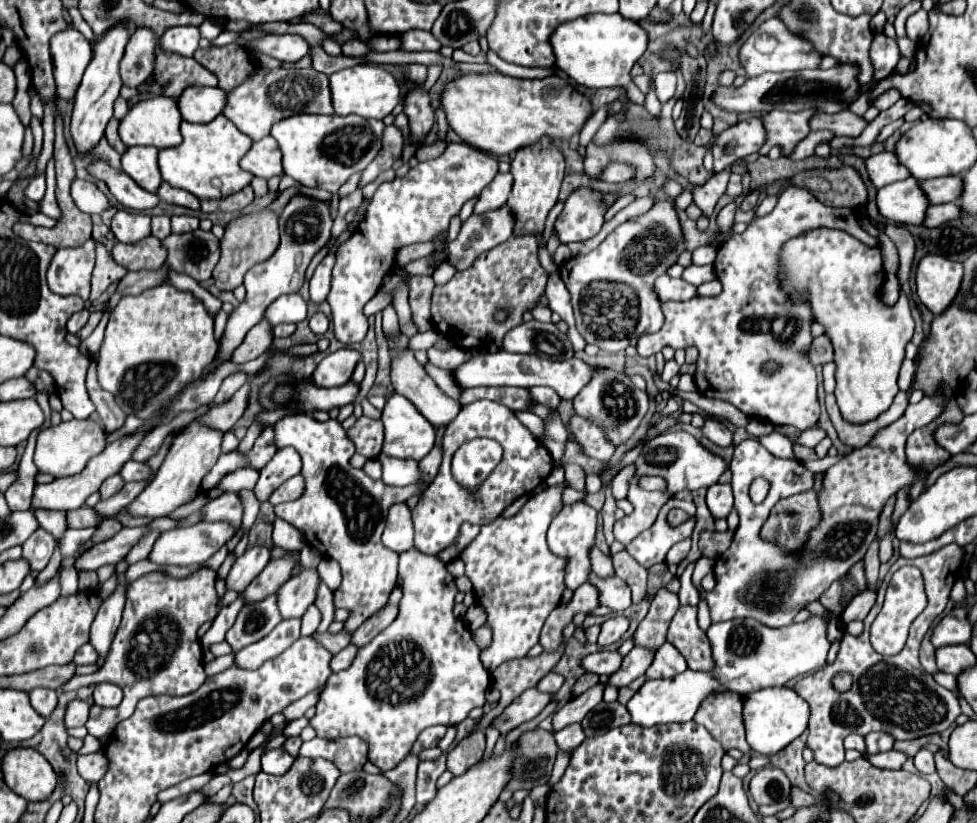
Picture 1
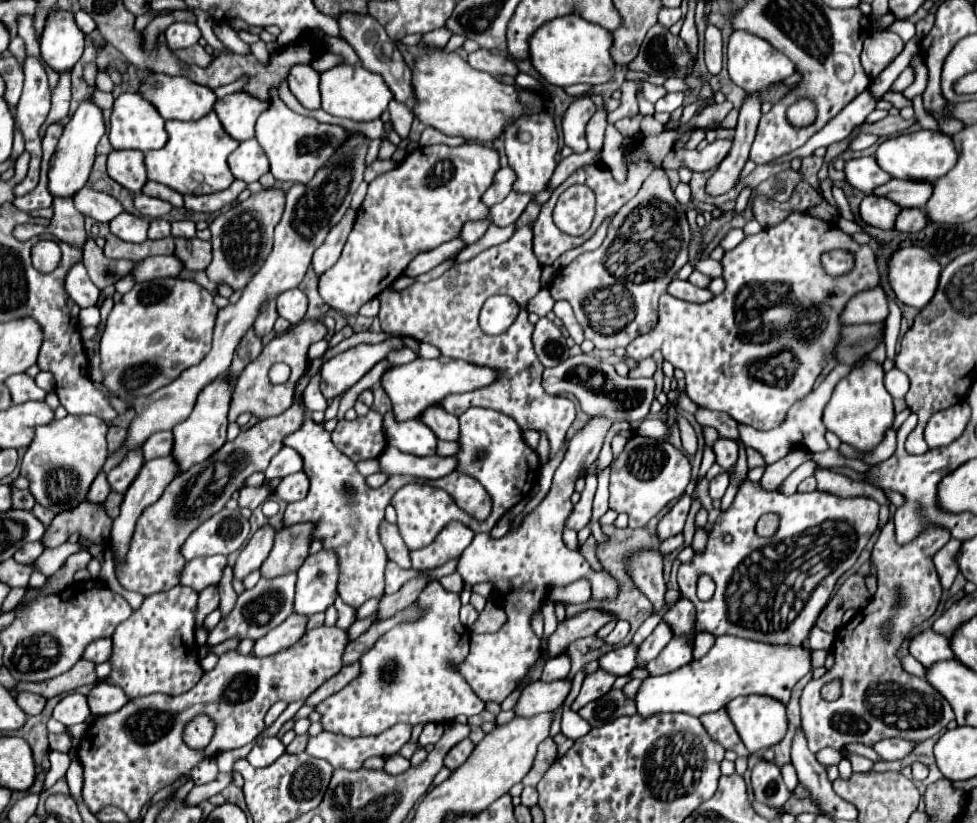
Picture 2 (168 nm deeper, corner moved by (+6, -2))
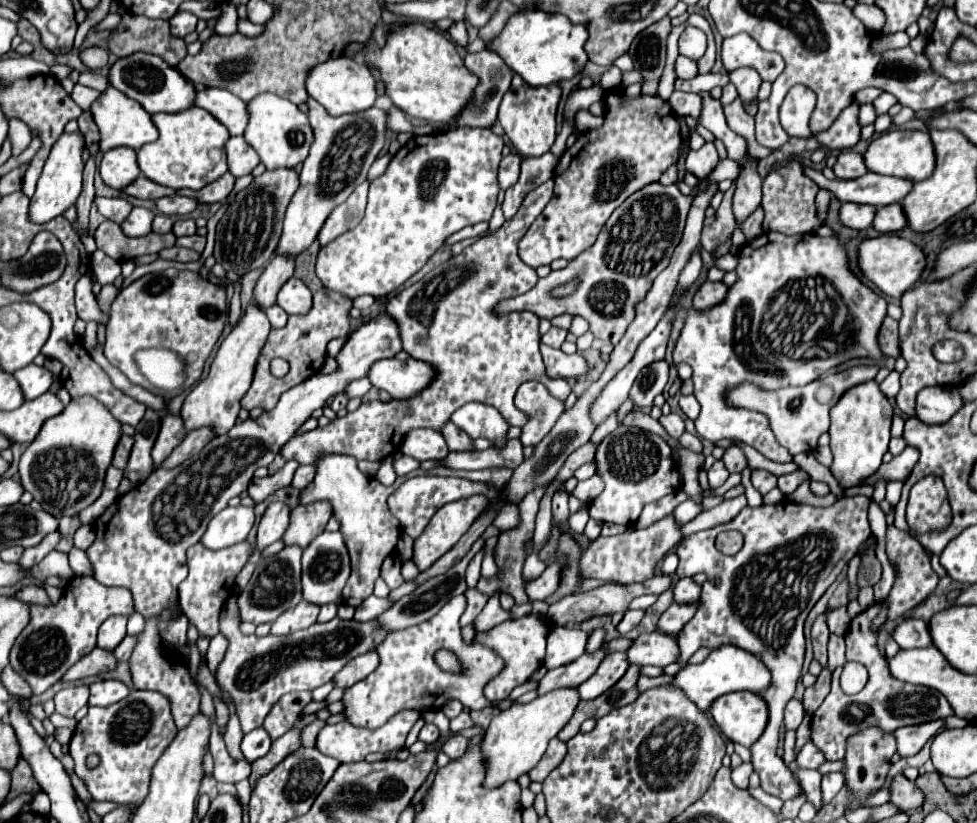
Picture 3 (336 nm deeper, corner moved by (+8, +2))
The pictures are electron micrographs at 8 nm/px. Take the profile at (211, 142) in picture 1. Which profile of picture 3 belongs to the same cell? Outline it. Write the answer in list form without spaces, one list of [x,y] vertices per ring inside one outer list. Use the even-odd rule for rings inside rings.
[[[192,107],[184,113],[156,113],[152,115],[154,125],[160,131],[158,141],[144,145],[138,151],[138,165],[142,173],[158,183],[172,189],[202,189],[204,185],[220,179],[226,171],[226,141],[230,139],[228,129],[212,117],[212,113]]]

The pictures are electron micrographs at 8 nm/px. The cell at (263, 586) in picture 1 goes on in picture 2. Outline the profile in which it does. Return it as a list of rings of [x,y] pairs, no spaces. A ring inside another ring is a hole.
[[[290,525],[290,529],[280,529],[276,533],[274,547],[268,559],[262,563],[262,577],[278,577],[296,571],[310,551],[310,533],[314,525]]]

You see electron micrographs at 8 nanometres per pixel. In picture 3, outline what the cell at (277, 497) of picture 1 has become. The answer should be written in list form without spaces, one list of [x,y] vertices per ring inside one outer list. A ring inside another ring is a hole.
[[[300,465],[300,467],[296,469],[296,473],[294,473],[292,487],[296,487],[296,489],[304,489],[308,483],[312,483],[314,473],[316,473],[316,467],[314,467],[314,465]]]

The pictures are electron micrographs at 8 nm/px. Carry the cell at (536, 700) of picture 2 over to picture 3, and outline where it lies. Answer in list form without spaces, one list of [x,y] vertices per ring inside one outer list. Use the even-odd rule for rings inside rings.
[[[598,649],[596,653],[592,655],[582,655],[578,661],[572,661],[568,665],[562,665],[558,669],[552,669],[548,671],[540,683],[538,683],[538,695],[546,695],[550,691],[556,691],[556,689],[562,689],[562,687],[570,687],[570,689],[576,689],[578,685],[582,685],[600,665],[600,661],[606,657],[606,653],[602,649]]]

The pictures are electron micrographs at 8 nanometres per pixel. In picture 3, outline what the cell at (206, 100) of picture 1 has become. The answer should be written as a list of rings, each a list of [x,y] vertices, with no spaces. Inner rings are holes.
[[[134,53],[130,57],[118,59],[110,67],[108,81],[112,83],[112,87],[122,91],[124,95],[136,99],[150,115],[160,113],[160,111],[182,113],[194,107],[194,101],[196,101],[196,87],[184,75],[180,75],[178,69],[166,65],[160,57],[148,55],[148,53]]]

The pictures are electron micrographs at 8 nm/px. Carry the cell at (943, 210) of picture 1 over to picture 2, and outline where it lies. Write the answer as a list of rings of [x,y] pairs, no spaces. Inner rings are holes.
[[[900,209],[894,229],[896,231],[920,231],[928,225],[928,217],[922,209]]]

